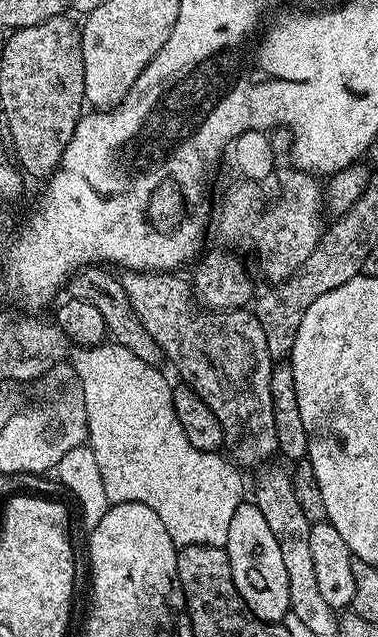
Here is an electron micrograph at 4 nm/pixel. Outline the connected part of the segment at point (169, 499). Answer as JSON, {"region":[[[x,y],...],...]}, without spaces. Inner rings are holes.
{"region":[[[113,341],[98,347],[75,346],[68,359],[81,382],[87,409],[88,446],[94,451],[100,467],[108,503],[148,505],[148,509],[152,509],[152,513],[164,521],[168,537],[172,537],[179,548],[188,545],[225,547],[228,525],[232,525],[232,516],[244,501],[242,475],[225,454],[222,456],[218,451],[201,451],[192,445],[192,441],[188,441],[184,425],[180,425],[180,417],[176,417],[172,383],[161,375],[158,367],[140,361],[132,349],[124,349],[124,345]]]}

